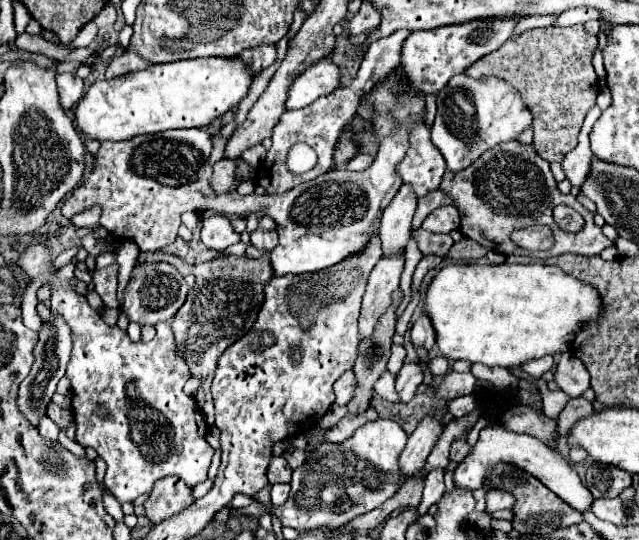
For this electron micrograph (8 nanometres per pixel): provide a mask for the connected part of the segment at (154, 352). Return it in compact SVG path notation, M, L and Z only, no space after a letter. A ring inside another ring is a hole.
M54 272L50 286L52 314L62 316L72 330L72 356L66 376L72 382L72 412L78 426L76 442L84 448L94 448L98 456L106 462L106 490L112 492L118 502L134 502L138 496L150 494L156 480L172 474L180 476L190 488L198 482L204 482L214 448L206 442L208 426L196 400L192 396L186 396L182 390L186 380L190 378L190 368L176 350L170 322L158 322L156 336L148 344L132 342L130 338L126 338L126 332L122 332L118 326L108 326L102 320L100 312L92 310L88 300L74 292L74 280L58 280L58 272ZM98 406L106 406L112 418L100 418L98 414L94 414ZM146 454L162 454L162 470L146 470Z

